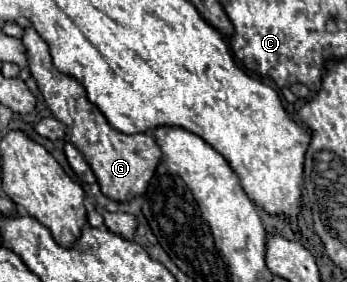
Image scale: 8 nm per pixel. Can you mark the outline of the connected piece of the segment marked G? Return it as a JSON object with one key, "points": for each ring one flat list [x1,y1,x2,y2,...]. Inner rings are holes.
{"points":[[33,28,25,30,23,44,27,48,31,76,37,80,37,86,53,116,63,124,67,124,67,140,75,144,75,148,85,156,87,164,91,166,101,186,101,192,115,202,129,202,135,196,143,194,161,160,161,150,155,138,147,134,147,140,133,140,129,134,115,130,107,122,107,118,99,112,99,108,87,100,85,88,73,76,53,70,55,66,51,62,49,46,41,40,41,36]]}

